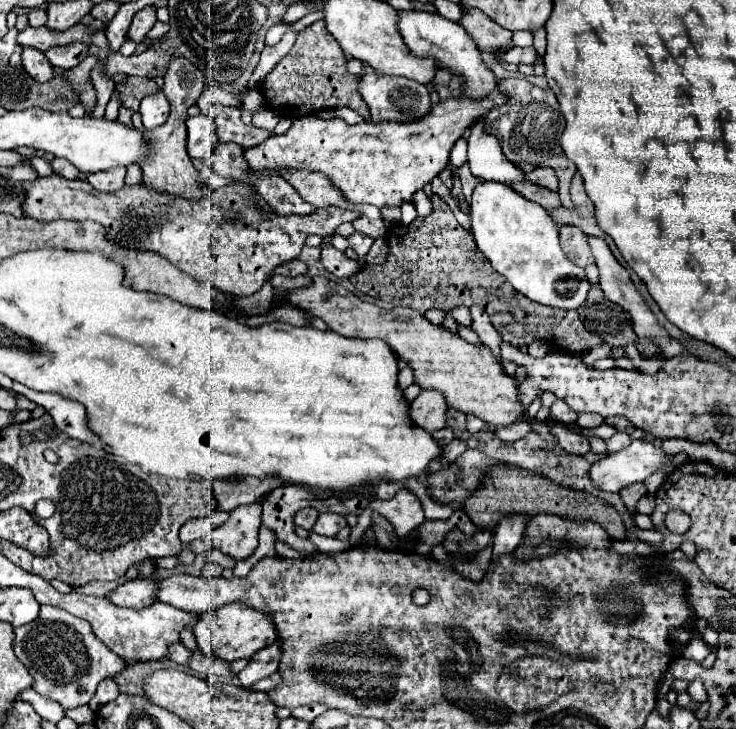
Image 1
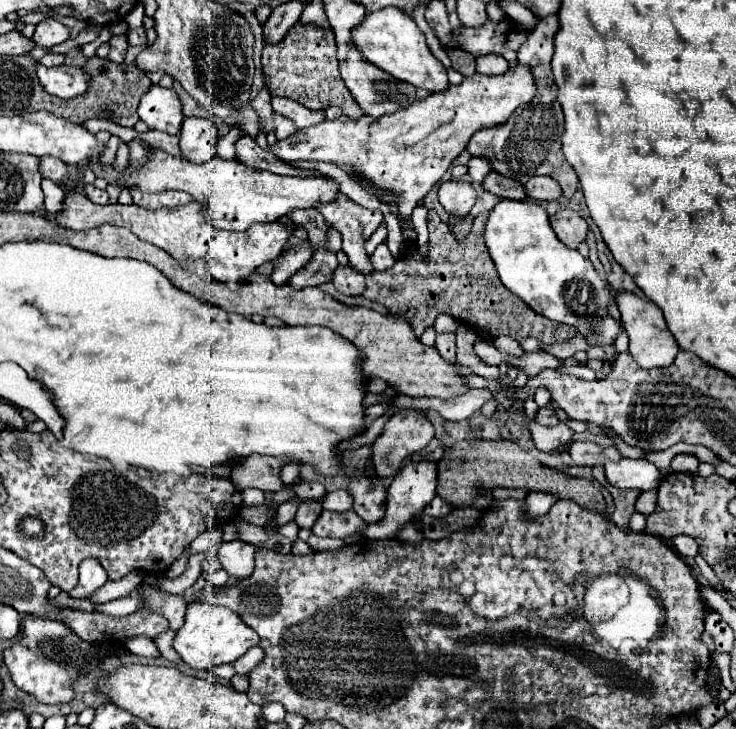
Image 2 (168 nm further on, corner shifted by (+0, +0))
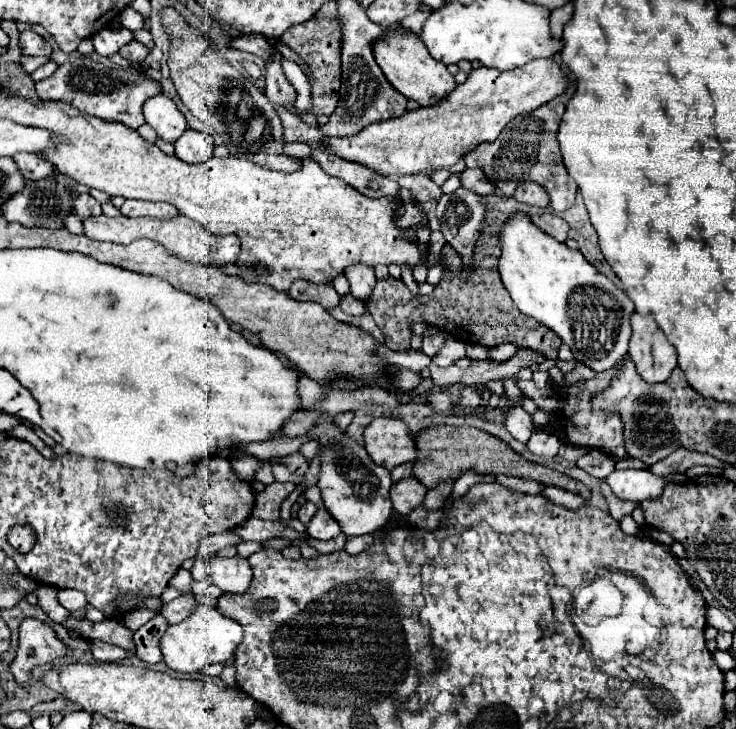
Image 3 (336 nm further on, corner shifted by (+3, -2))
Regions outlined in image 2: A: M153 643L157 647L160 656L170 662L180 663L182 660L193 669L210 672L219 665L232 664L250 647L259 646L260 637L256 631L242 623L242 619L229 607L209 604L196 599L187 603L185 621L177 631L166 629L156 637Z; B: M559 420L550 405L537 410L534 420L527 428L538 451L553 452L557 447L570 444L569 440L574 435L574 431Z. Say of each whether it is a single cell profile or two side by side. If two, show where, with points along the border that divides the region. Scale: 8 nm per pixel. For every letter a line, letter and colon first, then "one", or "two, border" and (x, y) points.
A: two, border (176, 631), (171, 643), (180, 660)
B: two, border (533, 421), (544, 425), (554, 425), (559, 422)

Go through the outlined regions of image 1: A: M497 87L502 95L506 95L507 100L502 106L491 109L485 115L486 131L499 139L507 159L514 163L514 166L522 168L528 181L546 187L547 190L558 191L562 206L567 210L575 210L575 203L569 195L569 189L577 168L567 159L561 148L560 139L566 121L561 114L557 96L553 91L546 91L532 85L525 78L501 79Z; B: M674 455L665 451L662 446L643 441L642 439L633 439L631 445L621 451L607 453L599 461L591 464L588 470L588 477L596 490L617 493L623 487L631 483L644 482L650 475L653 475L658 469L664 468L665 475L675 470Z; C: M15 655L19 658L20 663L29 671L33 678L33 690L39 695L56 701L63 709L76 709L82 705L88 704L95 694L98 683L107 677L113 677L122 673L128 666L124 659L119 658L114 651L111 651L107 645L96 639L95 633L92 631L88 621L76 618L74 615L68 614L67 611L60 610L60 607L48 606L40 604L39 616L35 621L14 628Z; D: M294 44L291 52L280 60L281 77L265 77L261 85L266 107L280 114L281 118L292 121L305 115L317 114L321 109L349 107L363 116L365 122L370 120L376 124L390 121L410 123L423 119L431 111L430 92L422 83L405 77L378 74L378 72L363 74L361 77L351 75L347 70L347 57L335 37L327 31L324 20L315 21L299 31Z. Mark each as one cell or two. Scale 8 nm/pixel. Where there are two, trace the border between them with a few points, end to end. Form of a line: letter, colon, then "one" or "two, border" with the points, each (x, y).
A: two, border (526, 173), (538, 166), (548, 166), (554, 171), (558, 179), (558, 190)
B: one
C: one
D: two, border (361, 77), (359, 79), (358, 92), (367, 106), (370, 119)

